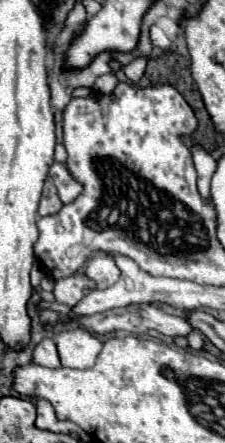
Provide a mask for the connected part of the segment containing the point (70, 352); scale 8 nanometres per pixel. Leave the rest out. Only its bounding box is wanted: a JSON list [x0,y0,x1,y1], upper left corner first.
[55,328,103,368]

